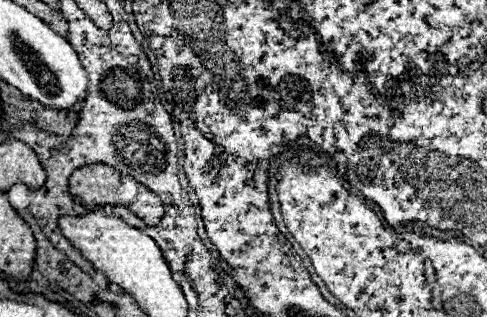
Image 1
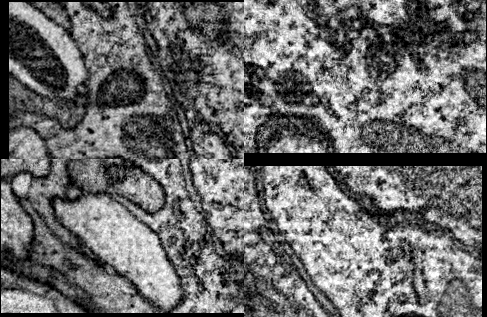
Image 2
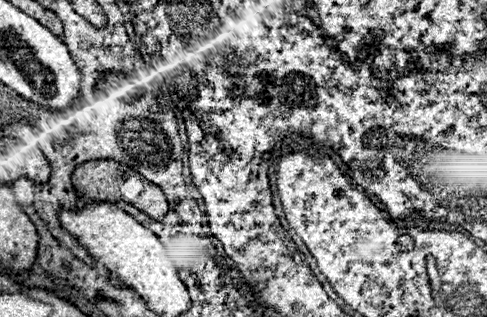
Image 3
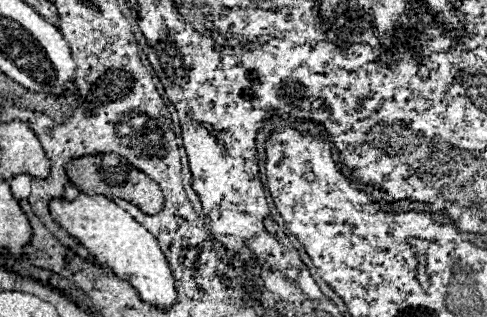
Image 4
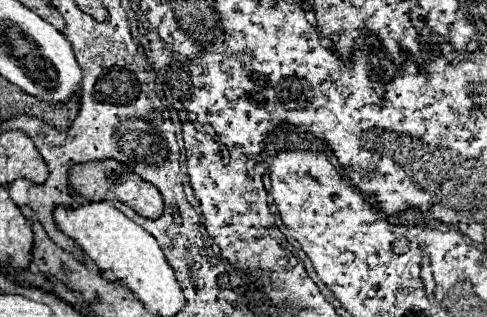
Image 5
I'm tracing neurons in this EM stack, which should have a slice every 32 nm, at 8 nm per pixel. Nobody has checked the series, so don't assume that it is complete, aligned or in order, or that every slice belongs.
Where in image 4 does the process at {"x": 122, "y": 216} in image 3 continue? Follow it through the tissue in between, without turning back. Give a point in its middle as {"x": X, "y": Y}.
{"x": 108, "y": 232}

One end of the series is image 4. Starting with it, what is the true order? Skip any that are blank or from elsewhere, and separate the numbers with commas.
4, 2, 5, 3, 1

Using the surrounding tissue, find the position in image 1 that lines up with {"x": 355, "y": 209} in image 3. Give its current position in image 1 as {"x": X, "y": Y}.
{"x": 351, "y": 212}

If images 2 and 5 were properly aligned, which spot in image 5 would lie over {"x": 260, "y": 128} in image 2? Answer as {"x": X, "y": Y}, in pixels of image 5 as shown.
{"x": 262, "y": 134}

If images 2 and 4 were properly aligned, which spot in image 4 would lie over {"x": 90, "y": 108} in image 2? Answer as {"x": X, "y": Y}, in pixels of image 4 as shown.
{"x": 82, "y": 106}

